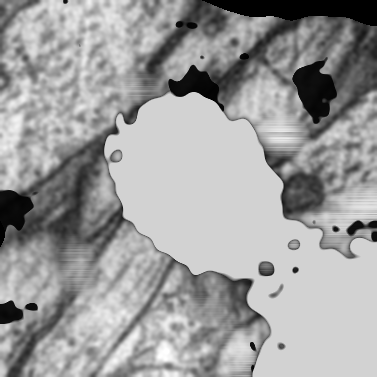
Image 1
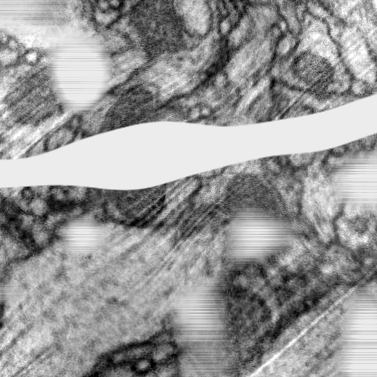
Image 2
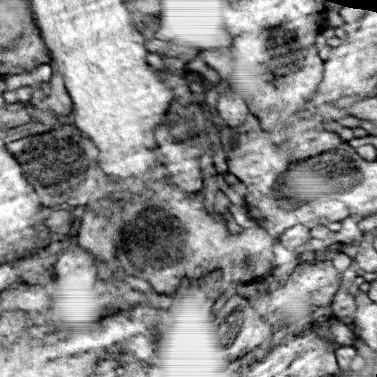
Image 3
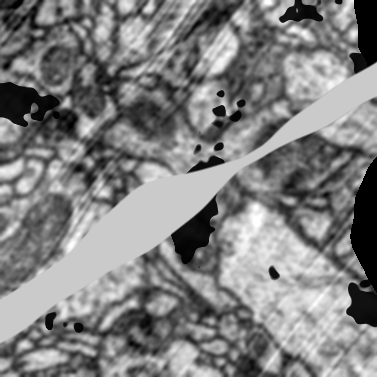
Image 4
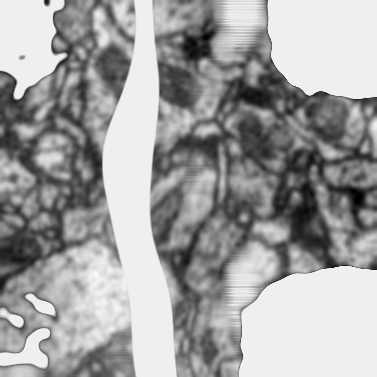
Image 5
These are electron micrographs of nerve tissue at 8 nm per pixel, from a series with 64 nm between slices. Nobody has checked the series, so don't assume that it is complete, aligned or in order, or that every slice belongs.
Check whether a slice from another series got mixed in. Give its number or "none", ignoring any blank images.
1

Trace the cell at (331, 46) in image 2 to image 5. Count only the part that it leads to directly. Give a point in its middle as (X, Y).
(338, 119)

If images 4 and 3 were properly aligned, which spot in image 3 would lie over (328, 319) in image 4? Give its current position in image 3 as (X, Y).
(75, 11)

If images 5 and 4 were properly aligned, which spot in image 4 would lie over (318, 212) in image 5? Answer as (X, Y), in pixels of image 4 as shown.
(152, 62)

